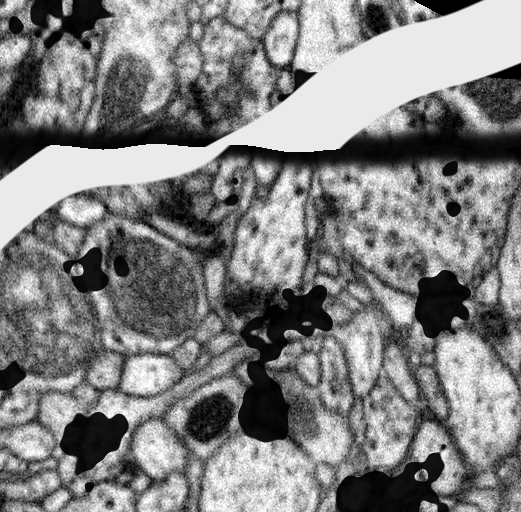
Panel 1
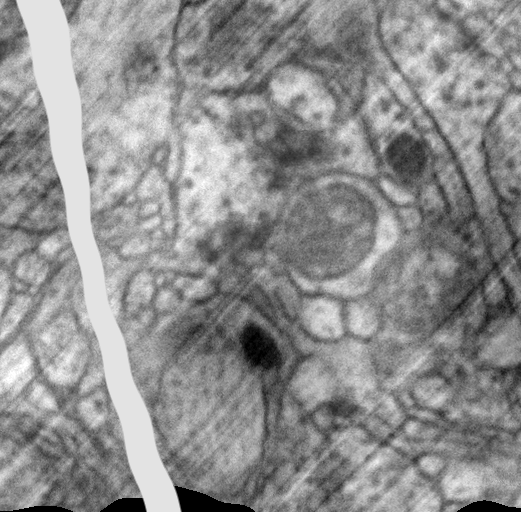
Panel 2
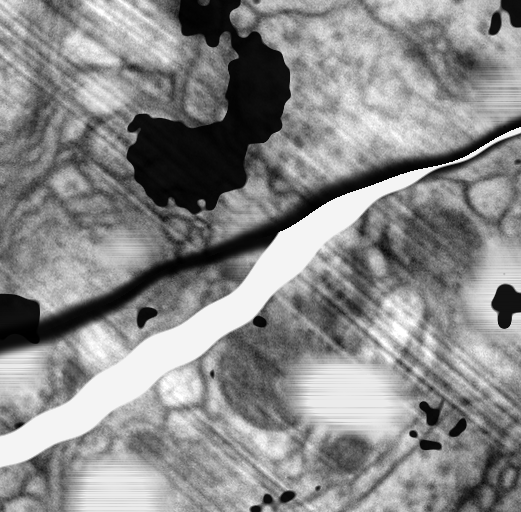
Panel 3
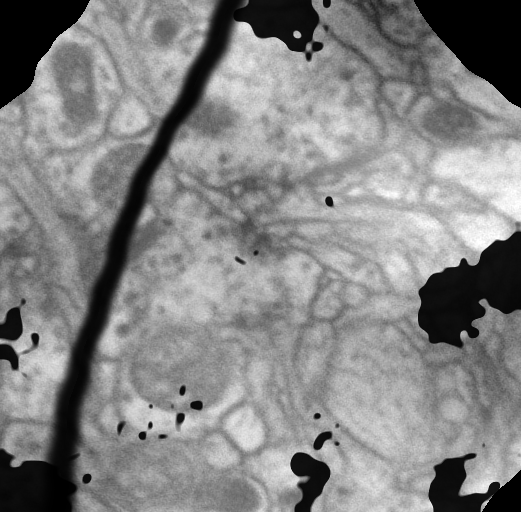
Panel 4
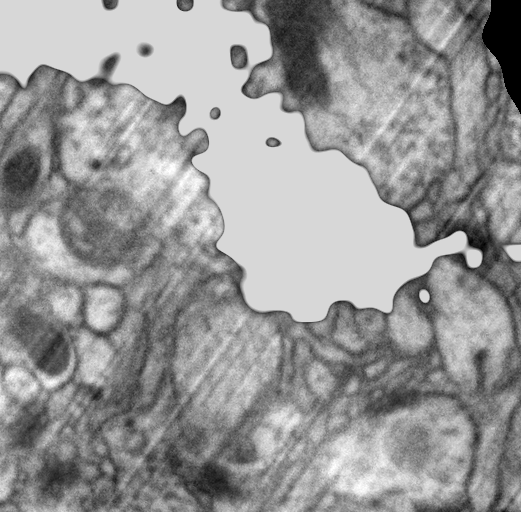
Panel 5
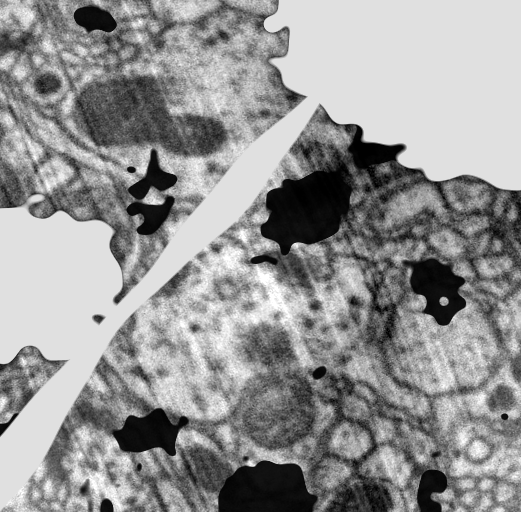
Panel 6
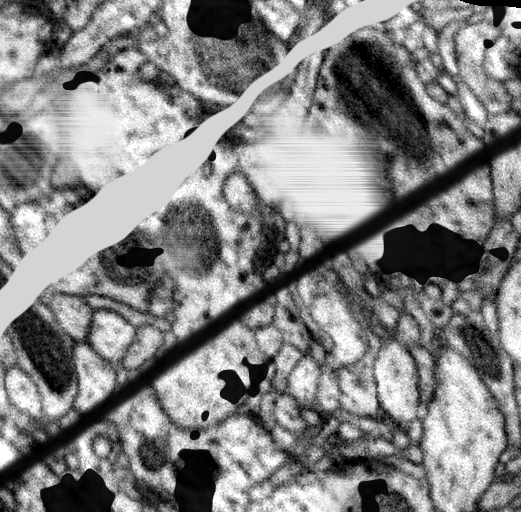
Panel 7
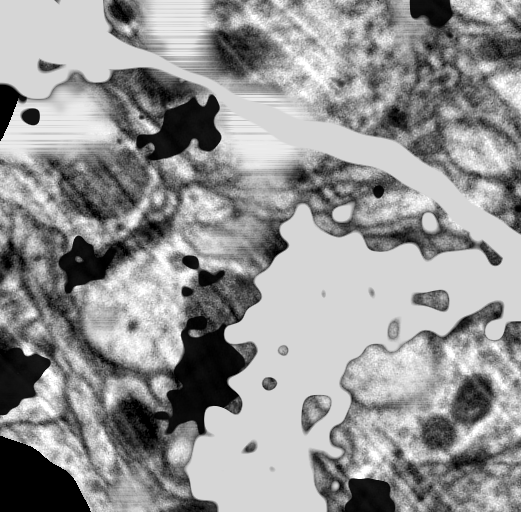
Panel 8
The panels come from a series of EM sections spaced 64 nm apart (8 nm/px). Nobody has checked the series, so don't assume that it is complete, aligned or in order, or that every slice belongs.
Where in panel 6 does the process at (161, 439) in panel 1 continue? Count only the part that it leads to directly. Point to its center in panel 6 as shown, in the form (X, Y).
(385, 461)

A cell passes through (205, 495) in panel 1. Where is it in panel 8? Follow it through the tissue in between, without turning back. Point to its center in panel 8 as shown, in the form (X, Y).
(376, 351)

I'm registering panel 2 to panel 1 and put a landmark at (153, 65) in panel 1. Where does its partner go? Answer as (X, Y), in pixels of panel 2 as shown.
(323, 1)

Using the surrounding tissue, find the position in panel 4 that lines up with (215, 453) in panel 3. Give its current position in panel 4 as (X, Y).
(187, 458)

